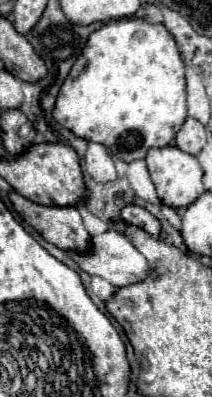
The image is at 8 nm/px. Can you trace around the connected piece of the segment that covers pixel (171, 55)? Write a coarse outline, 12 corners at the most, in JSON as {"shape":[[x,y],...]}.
{"shape":[[165,25],[93,31],[53,117],[127,163],[171,145],[185,65]]}

